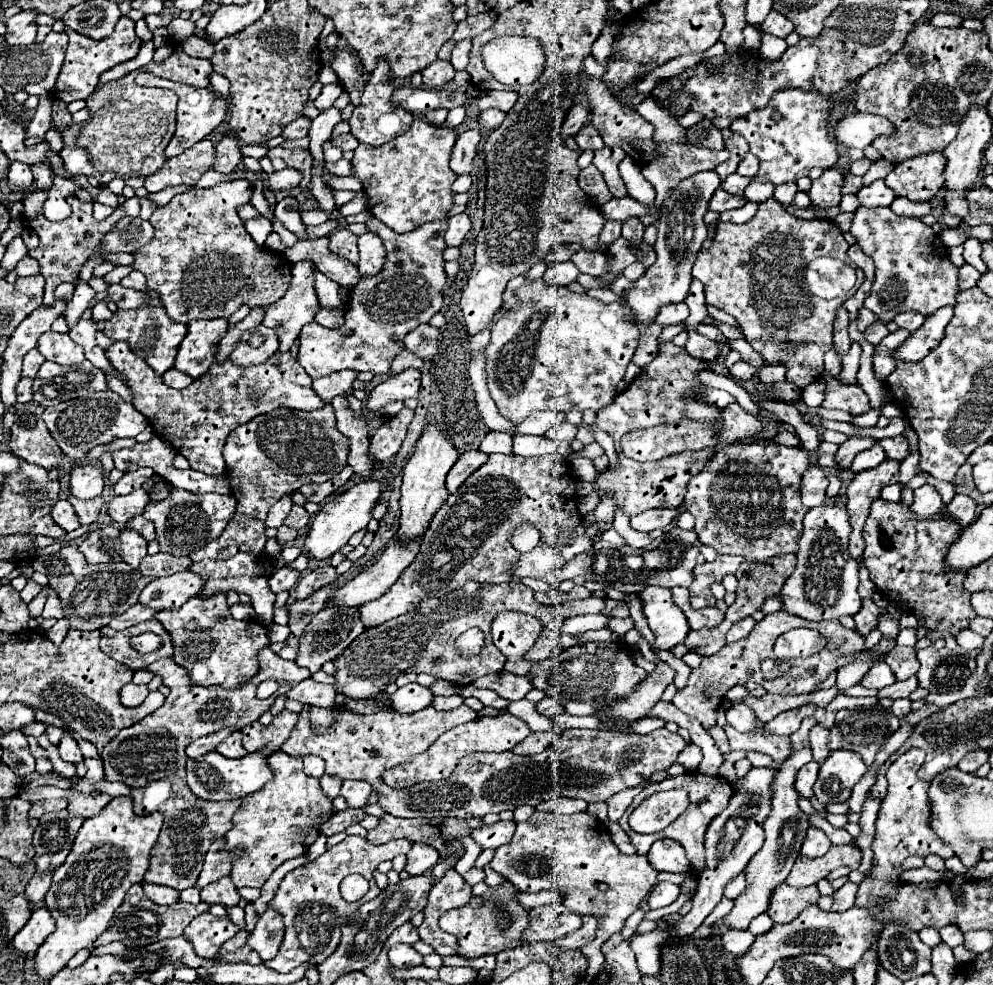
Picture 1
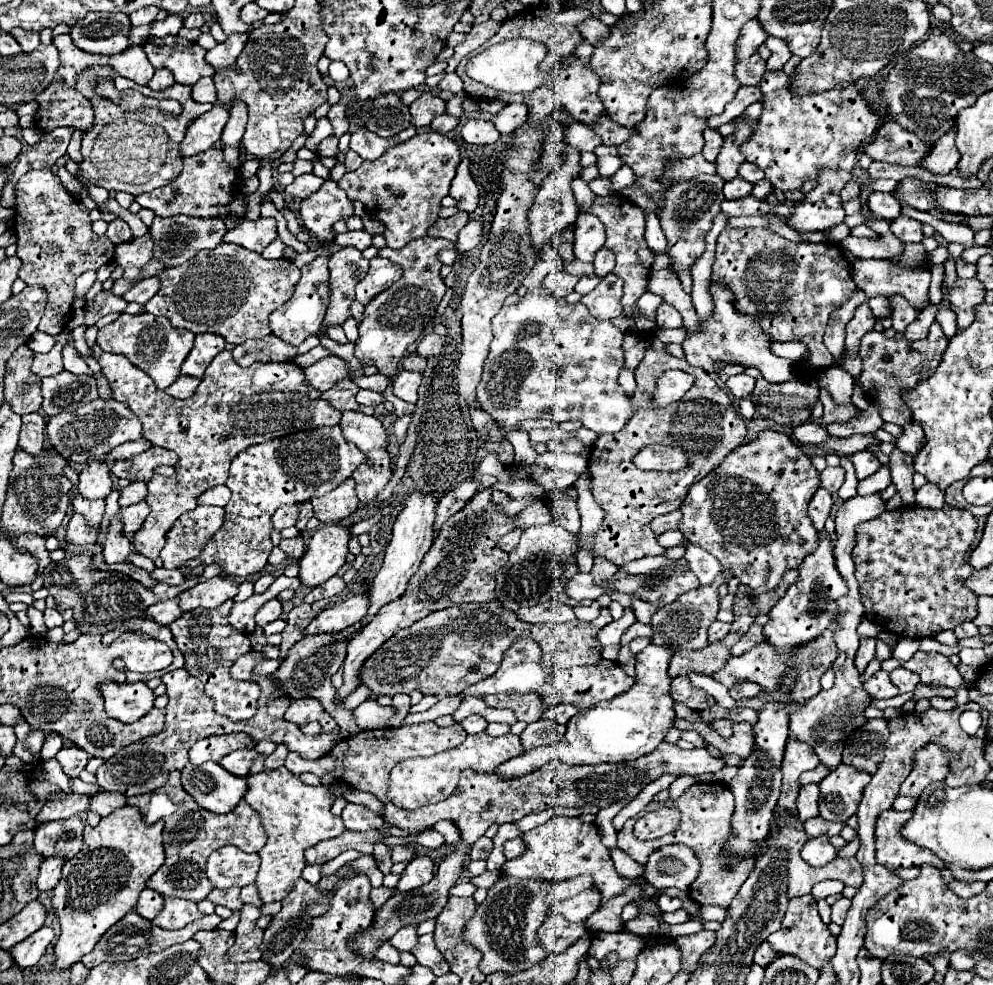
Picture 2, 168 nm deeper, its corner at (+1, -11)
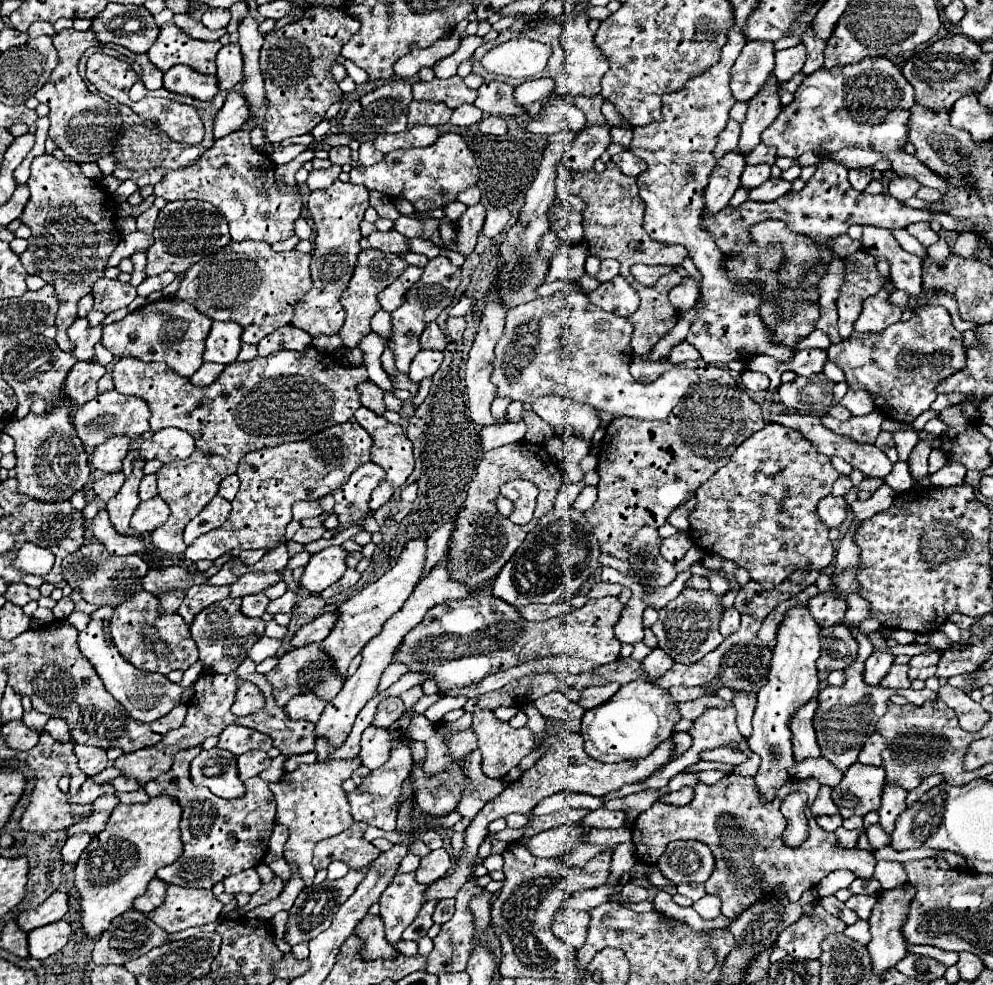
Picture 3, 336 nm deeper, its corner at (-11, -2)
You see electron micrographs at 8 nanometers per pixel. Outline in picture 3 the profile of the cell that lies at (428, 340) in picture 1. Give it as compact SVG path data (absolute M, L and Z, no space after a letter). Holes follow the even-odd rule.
M448 318L448 328L446 328L446 332L448 332L448 336L452 338L452 340L460 340L462 338L462 334L464 334L464 328L466 328L466 320L464 318Z

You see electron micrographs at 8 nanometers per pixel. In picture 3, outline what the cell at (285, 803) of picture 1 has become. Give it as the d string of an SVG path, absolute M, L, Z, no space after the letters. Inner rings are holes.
M360 758L354 760L334 760L334 762L316 762L302 764L294 772L284 772L282 780L270 784L274 798L278 802L278 824L284 824L290 832L288 842L284 844L284 858L300 868L300 878L306 886L312 886L314 866L312 866L312 850L314 846L330 836L336 836L352 826L350 804L342 790L342 782L350 778L350 774L360 766Z

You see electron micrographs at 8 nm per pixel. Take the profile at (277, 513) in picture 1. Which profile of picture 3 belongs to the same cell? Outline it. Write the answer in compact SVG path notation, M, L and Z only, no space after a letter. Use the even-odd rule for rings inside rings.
M314 500L314 502L296 502L294 508L292 508L292 512L294 512L294 520L304 520L304 518L320 516L324 510L318 504L318 500Z

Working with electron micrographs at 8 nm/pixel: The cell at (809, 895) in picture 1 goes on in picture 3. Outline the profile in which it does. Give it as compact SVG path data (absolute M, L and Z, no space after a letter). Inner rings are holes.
M812 902L804 906L802 918L778 936L776 946L798 960L816 960L820 956L820 942L828 934L842 932L844 928L846 924L840 918L828 914L820 904Z

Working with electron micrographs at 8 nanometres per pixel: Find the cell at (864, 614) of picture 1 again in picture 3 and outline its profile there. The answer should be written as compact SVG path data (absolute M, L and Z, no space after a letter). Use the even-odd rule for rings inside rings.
M872 652L872 656L864 664L864 682L868 686L880 686L880 680L888 674L888 668L892 666L894 656L888 652Z

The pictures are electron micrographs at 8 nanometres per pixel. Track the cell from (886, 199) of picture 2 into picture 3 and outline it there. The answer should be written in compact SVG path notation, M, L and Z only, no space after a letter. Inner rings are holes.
M896 178L896 180L892 180L888 184L888 194L894 196L896 200L904 202L904 200L912 198L918 188L920 188L920 182L918 180L912 180L912 178Z

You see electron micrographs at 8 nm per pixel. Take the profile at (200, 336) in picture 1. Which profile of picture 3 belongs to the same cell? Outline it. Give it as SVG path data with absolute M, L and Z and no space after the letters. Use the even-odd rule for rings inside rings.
M214 322L206 340L204 362L232 364L242 348L242 328L236 322Z

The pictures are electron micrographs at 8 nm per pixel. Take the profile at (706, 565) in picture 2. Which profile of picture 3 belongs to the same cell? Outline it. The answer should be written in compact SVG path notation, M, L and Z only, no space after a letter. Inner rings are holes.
M708 572L708 580L710 580L710 592L714 596L722 596L722 594L726 594L730 590L728 580L724 576L718 576L714 572Z

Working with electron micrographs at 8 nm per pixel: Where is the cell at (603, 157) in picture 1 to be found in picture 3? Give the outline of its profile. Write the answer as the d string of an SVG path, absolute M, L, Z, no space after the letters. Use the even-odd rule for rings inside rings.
M612 128L612 142L622 144L622 146L630 146L632 142L632 128Z

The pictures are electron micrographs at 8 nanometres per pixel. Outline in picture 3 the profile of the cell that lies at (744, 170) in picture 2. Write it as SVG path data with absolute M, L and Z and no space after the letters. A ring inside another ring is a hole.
M762 142L746 156L746 164L770 164L772 166L774 162L776 162L776 148L768 148Z

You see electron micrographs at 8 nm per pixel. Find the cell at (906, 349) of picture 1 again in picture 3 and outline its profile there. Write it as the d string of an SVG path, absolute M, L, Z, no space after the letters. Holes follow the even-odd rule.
M922 304L914 308L910 320L892 324L880 334L852 332L850 338L842 340L840 344L832 344L828 348L828 358L844 372L846 384L852 390L866 390L874 398L874 406L882 412L884 418L912 424L936 400L936 384L952 376L952 372L964 368L966 348L964 348L964 336L952 326L946 308Z

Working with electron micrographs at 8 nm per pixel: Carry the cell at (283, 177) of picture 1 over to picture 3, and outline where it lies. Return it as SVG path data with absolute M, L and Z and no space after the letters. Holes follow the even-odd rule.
M330 166L326 170L312 170L306 184L310 190L320 190L320 188L328 188L336 178L338 174L342 172L340 166Z

